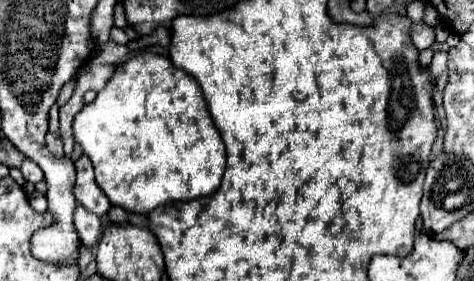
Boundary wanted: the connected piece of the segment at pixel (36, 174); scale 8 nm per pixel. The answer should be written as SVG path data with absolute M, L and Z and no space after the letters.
M27 159L27 161L23 163L21 173L23 173L23 177L25 177L29 183L33 183L33 185L37 185L39 181L45 179L45 177L43 177L43 171L39 169L39 165L35 165L31 159Z

